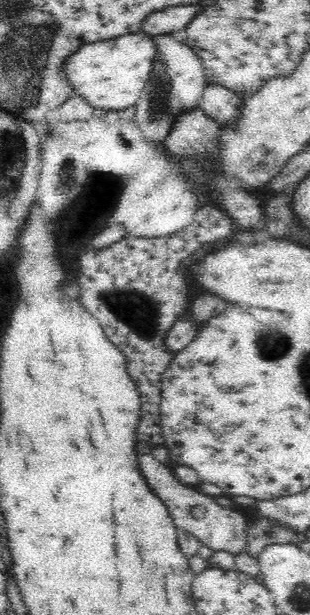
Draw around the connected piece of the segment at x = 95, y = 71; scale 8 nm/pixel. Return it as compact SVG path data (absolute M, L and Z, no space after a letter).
M136 31L115 39L81 45L75 53L71 53L63 61L62 72L67 74L68 85L73 86L74 94L85 97L97 109L109 109L107 113L119 113L121 119L116 119L116 121L123 121L140 98L144 85L148 82L150 73L153 71L155 57L157 57L155 38L143 31Z

